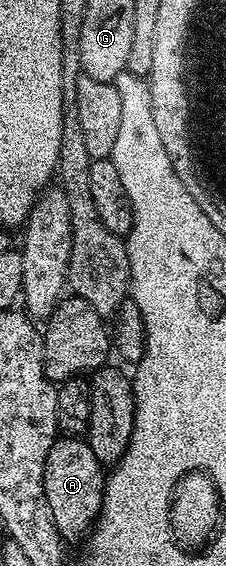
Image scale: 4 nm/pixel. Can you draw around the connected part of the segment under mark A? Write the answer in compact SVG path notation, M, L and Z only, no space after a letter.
M61 436L53 443L51 452L47 452L45 471L43 472L43 492L47 496L47 508L51 508L51 516L58 534L66 543L80 543L92 531L97 515L101 512L101 501L105 495L107 474L103 464L91 452L88 441L81 436Z

